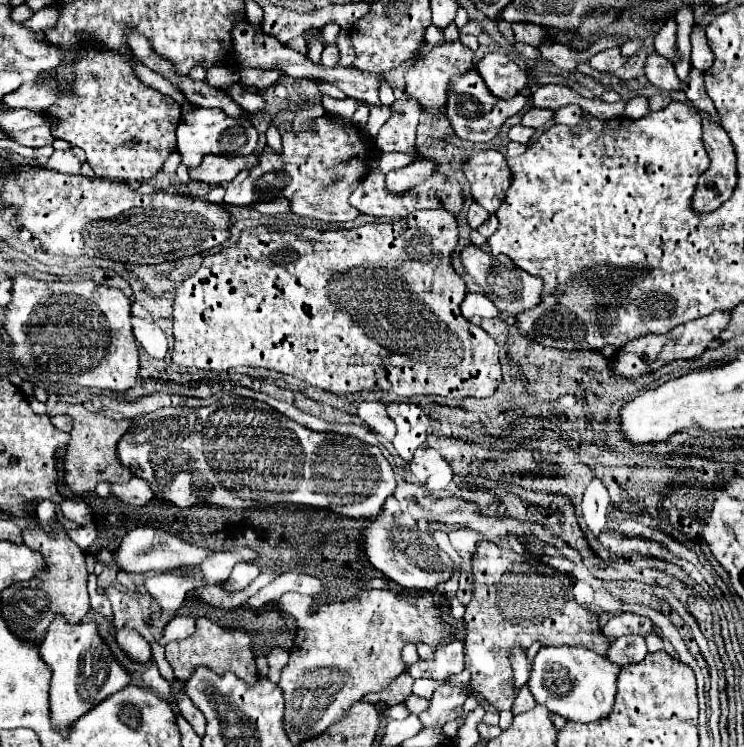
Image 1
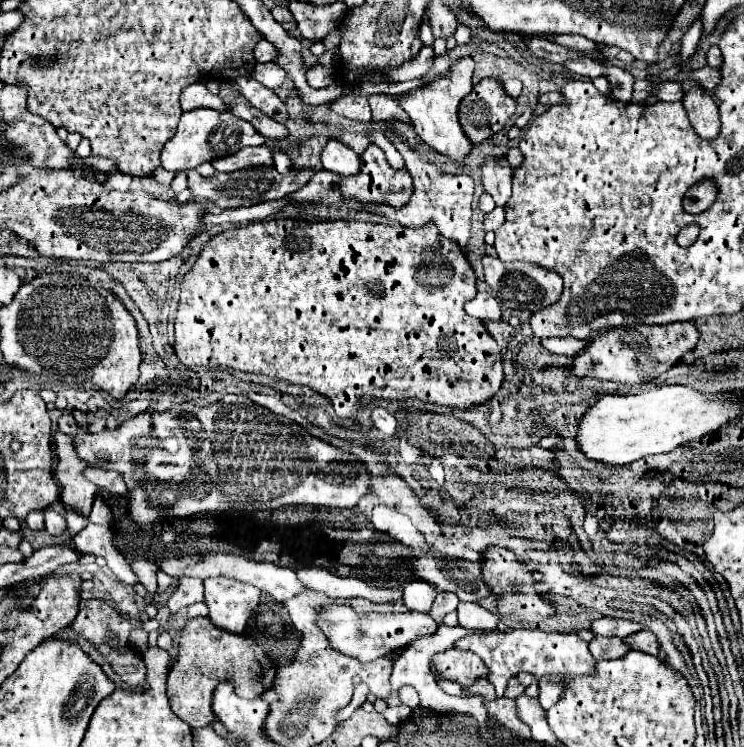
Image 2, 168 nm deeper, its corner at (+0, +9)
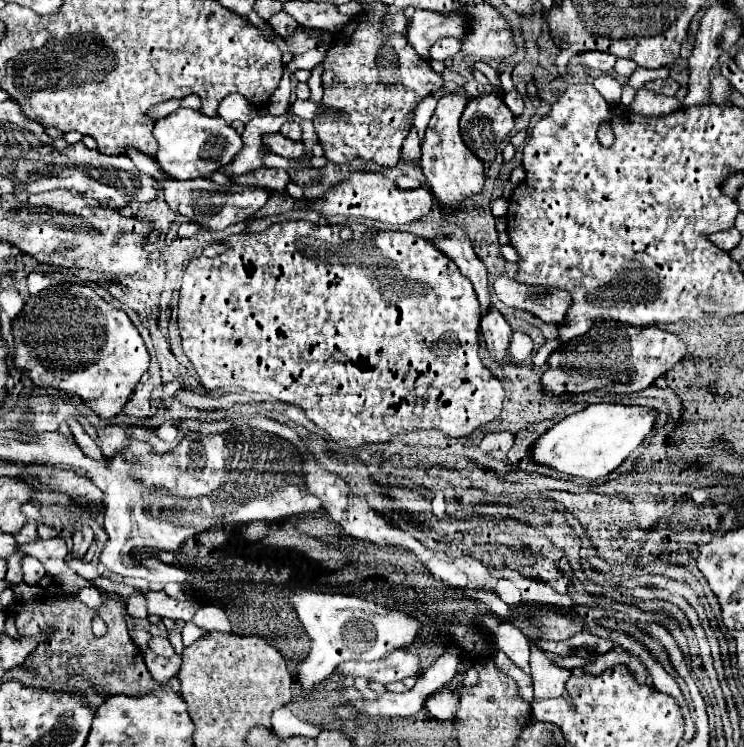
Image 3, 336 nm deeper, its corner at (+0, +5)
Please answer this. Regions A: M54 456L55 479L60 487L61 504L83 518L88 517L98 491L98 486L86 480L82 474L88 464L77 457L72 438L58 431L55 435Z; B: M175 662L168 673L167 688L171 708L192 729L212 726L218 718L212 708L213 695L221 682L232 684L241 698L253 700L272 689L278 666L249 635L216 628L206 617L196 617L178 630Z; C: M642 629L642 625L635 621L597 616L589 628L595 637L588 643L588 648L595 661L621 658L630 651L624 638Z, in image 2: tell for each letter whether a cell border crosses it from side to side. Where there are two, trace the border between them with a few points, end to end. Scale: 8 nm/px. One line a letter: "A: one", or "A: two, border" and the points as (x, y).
A: one
B: one
C: two, border (595, 637), (597, 635), (617, 636), (623, 639)

